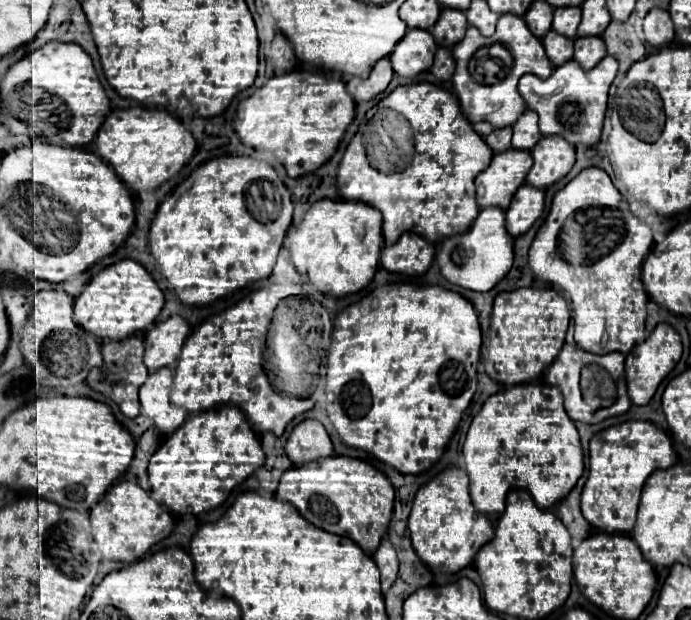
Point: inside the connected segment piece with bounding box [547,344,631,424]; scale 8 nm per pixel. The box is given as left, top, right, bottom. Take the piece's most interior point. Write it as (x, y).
(564, 372)

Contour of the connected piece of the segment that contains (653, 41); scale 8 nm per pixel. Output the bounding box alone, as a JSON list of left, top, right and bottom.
[643,8,673,46]

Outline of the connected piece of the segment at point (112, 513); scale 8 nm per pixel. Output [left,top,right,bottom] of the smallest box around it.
[91,480,173,562]

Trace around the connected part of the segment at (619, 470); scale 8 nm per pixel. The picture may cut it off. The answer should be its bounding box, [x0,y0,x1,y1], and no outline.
[581,420,675,534]

